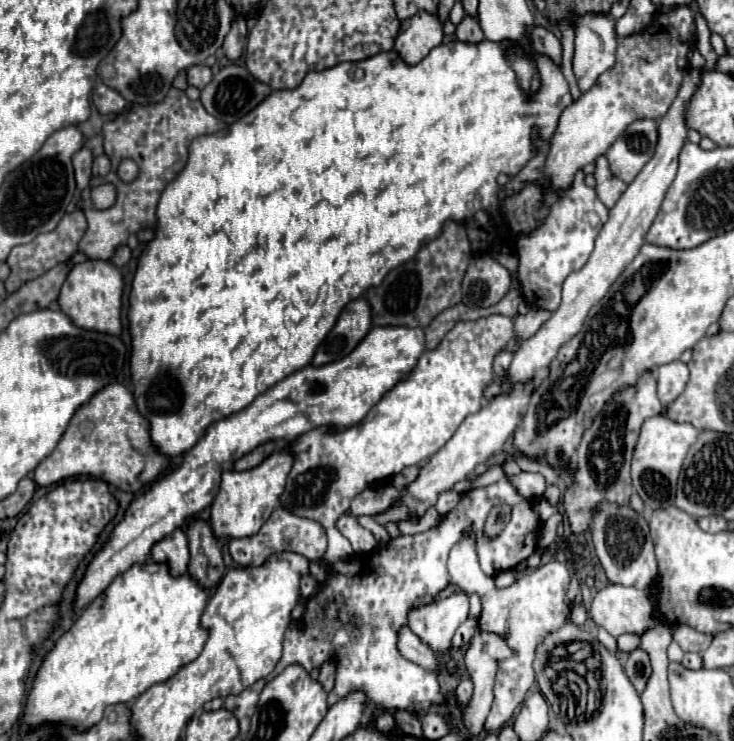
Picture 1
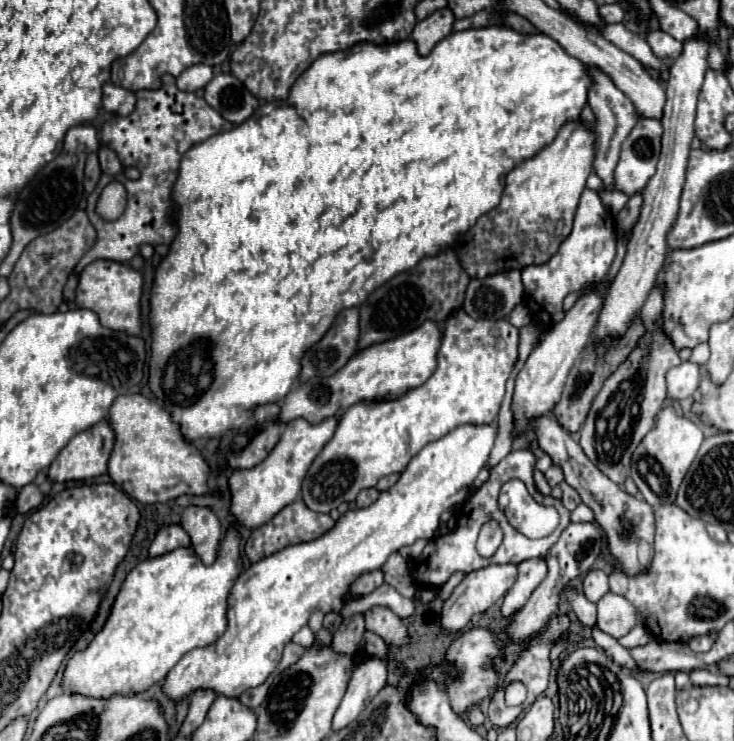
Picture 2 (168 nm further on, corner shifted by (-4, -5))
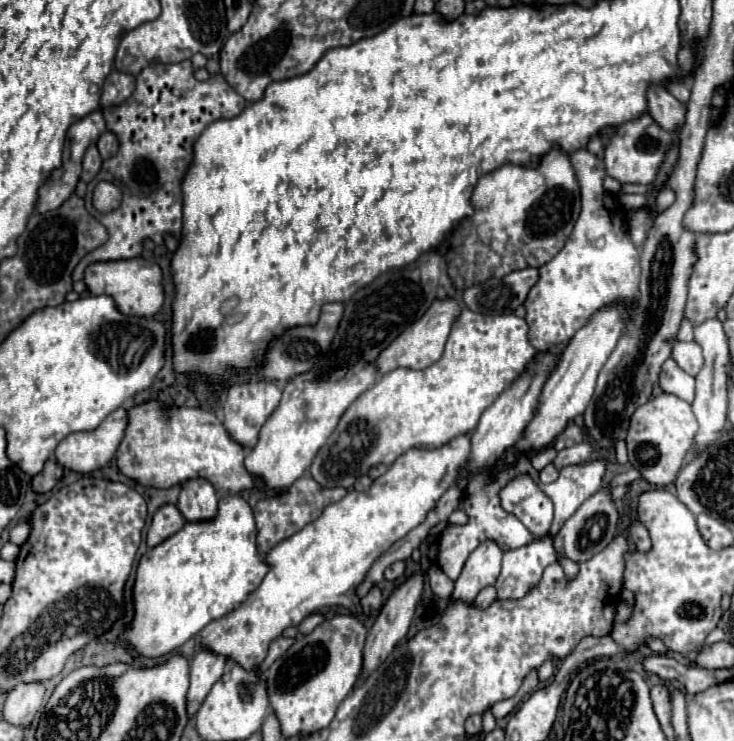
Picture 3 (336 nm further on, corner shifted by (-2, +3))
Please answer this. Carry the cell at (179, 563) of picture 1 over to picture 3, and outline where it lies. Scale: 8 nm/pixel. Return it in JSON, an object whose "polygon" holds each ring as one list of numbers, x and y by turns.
{"polygon":[[175,504,161,506,153,514,153,522,151,522,151,528,147,532,147,546,153,548,153,546,161,544,169,536,173,536,183,524,185,524,185,518,181,516,181,512,177,510]]}

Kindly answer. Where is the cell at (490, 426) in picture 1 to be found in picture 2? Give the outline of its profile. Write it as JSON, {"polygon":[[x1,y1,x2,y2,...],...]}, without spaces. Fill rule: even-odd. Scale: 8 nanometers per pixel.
{"polygon":[[493,424,457,426,445,438,427,444,409,462,409,466,405,468,405,474,401,474,399,482,393,488,389,488,387,492,381,492,377,502,373,502,367,508,355,508,355,510,345,512,337,520,335,528,317,540,283,548,283,550,263,558,261,562,251,564,237,578,237,582,233,584,233,588,229,592,229,608,227,608,229,624,227,624,225,634,217,642,213,642,205,648,197,648,197,650,189,652,187,656,183,656,173,666,173,670,167,674,165,684,163,684,163,694,171,702,179,704,185,698,189,698,191,694,195,694,197,690,213,690,215,694,223,694,227,698,239,698,245,690,261,686,269,678,269,674,277,668,277,664,281,662,285,644,293,638,295,632,299,632,299,628,303,628,307,624,307,620,313,612,313,606,321,608,323,612,329,612,329,610,337,612,337,602,343,602,343,596,349,592,349,586,357,576,361,576,363,572,369,572,369,570,379,570,391,552,395,552,403,546,409,546,419,538,431,540,435,536,441,514,447,508,461,504,467,498,467,490,469,490,471,482,477,478,479,470,487,464,487,458,493,450,495,438,497,438,497,428],[317,570,327,570,327,572,337,572,337,574,333,574,333,578,321,576,321,582,317,584]]}

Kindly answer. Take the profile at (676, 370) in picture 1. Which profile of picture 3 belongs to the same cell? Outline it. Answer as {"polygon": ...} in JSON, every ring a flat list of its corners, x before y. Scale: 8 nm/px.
{"polygon":[[691,340,691,342,675,342,671,356,675,356,677,364,685,372,691,372,693,376,703,368,703,352,701,352,701,348,699,348,699,344,695,340]]}

